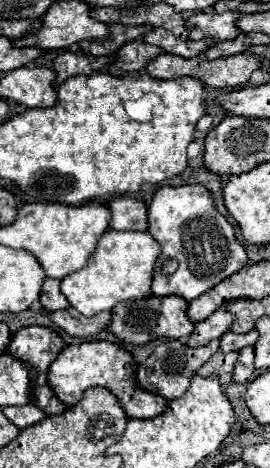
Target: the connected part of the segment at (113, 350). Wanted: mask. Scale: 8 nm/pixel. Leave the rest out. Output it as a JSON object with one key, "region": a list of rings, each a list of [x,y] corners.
{"region":[[[84,342],[84,344],[70,344],[64,346],[62,352],[48,368],[48,386],[52,386],[54,394],[66,404],[74,406],[80,402],[82,392],[90,386],[108,388],[116,400],[120,402],[122,410],[130,418],[154,418],[166,410],[166,400],[158,394],[150,394],[140,388],[136,380],[136,364],[122,346],[112,342]]]}

